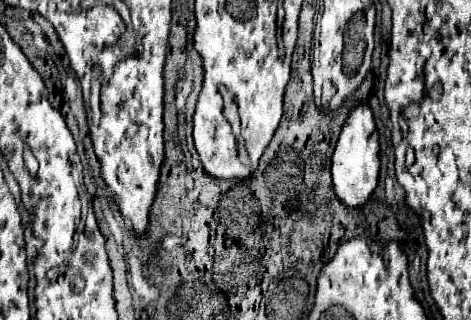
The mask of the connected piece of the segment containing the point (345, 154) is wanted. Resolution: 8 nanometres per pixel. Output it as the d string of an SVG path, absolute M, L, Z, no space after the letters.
M361 101L351 109L333 153L333 187L343 205L355 209L371 197L379 177L379 149L379 131L375 125L373 111L367 101Z

